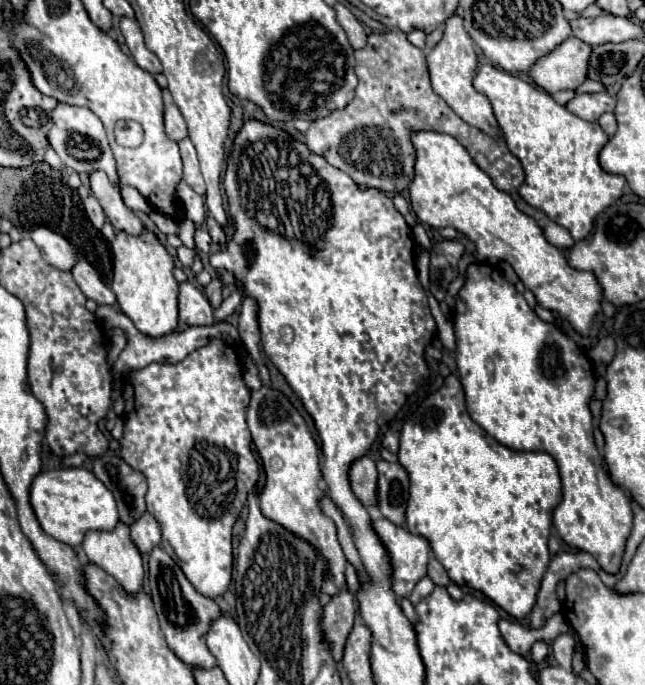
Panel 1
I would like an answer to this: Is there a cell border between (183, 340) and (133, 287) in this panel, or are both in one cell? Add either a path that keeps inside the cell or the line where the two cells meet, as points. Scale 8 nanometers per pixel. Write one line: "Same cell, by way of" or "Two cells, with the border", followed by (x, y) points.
Two cells, with the border (117, 306), (147, 336), (162, 336), (175, 331)

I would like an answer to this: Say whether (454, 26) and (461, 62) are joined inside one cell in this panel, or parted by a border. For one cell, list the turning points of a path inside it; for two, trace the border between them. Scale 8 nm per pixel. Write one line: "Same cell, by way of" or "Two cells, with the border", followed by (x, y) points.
Same cell, by way of (462, 42)

